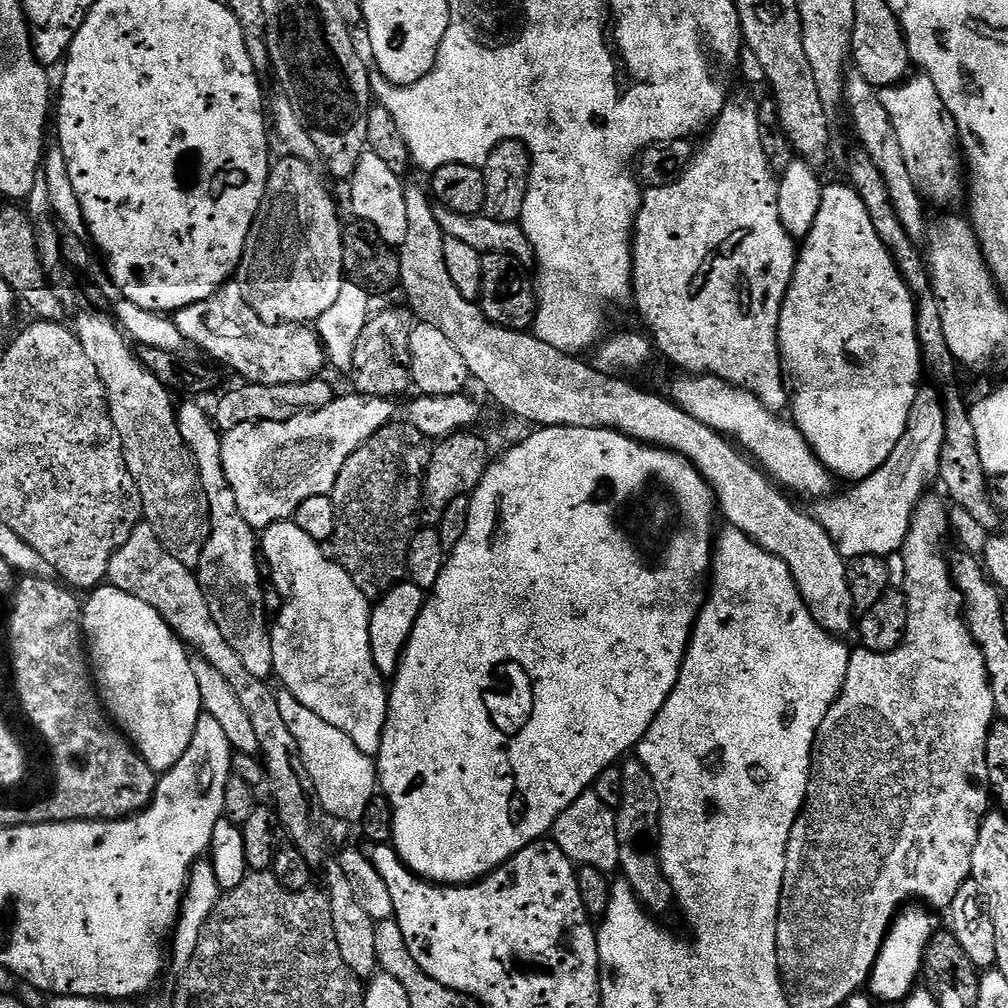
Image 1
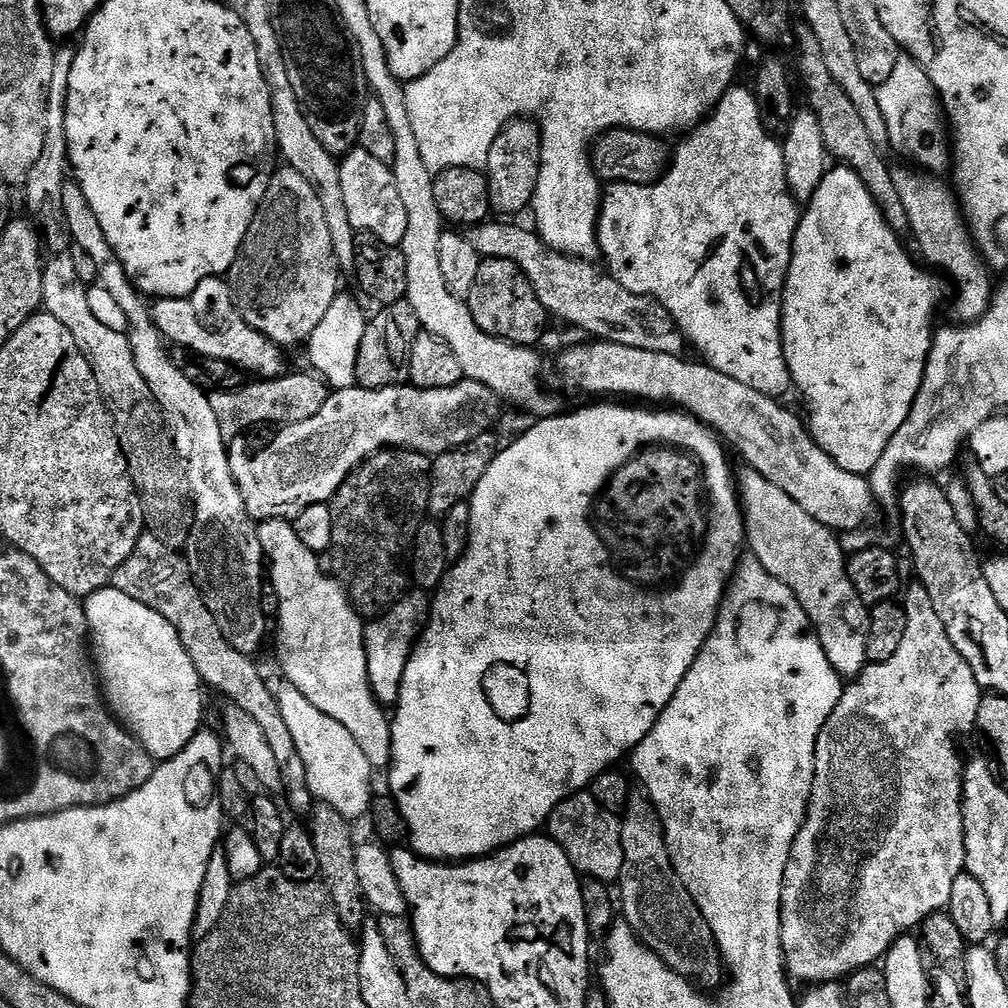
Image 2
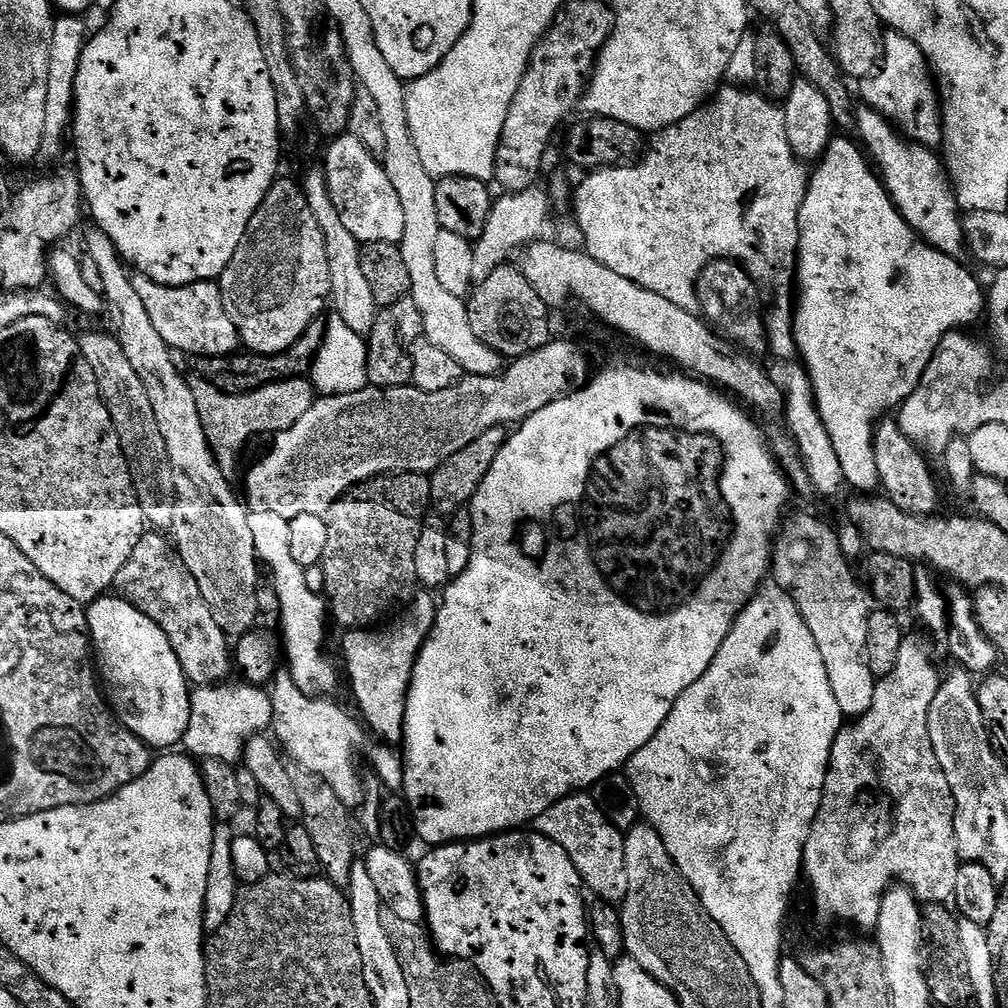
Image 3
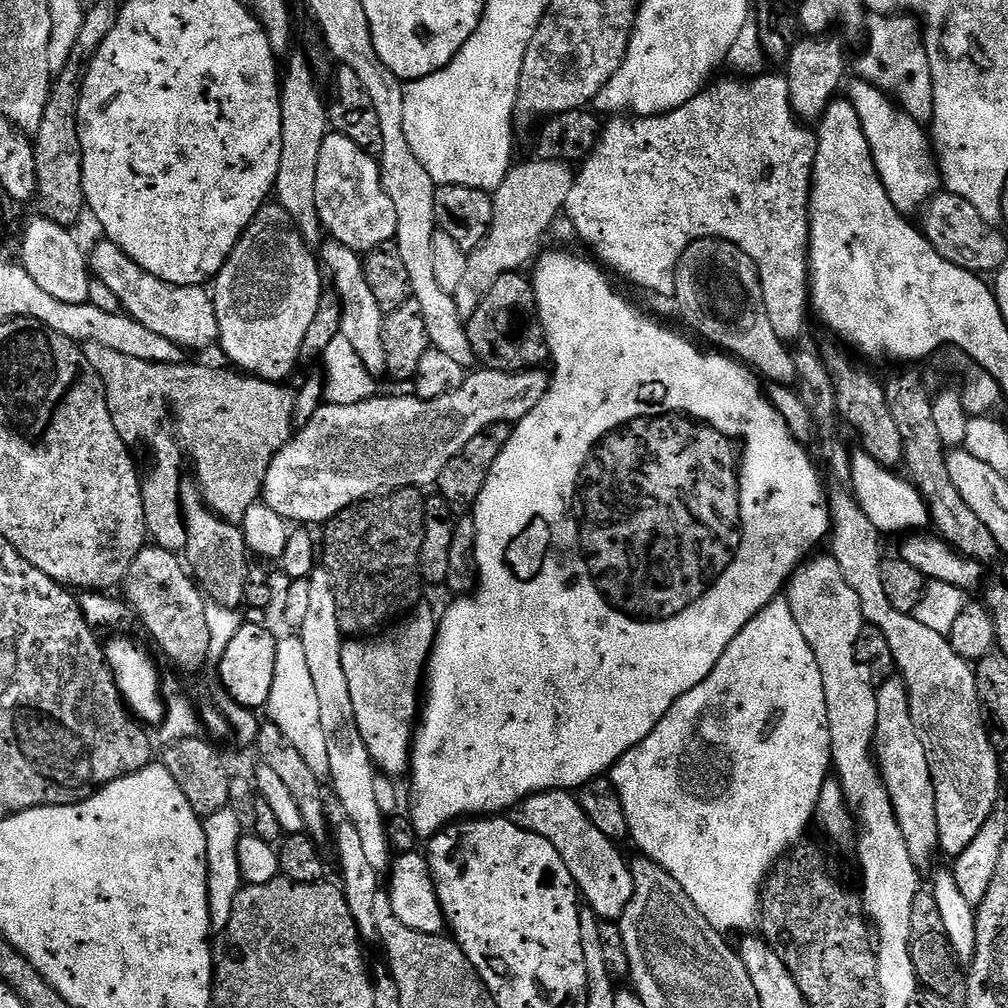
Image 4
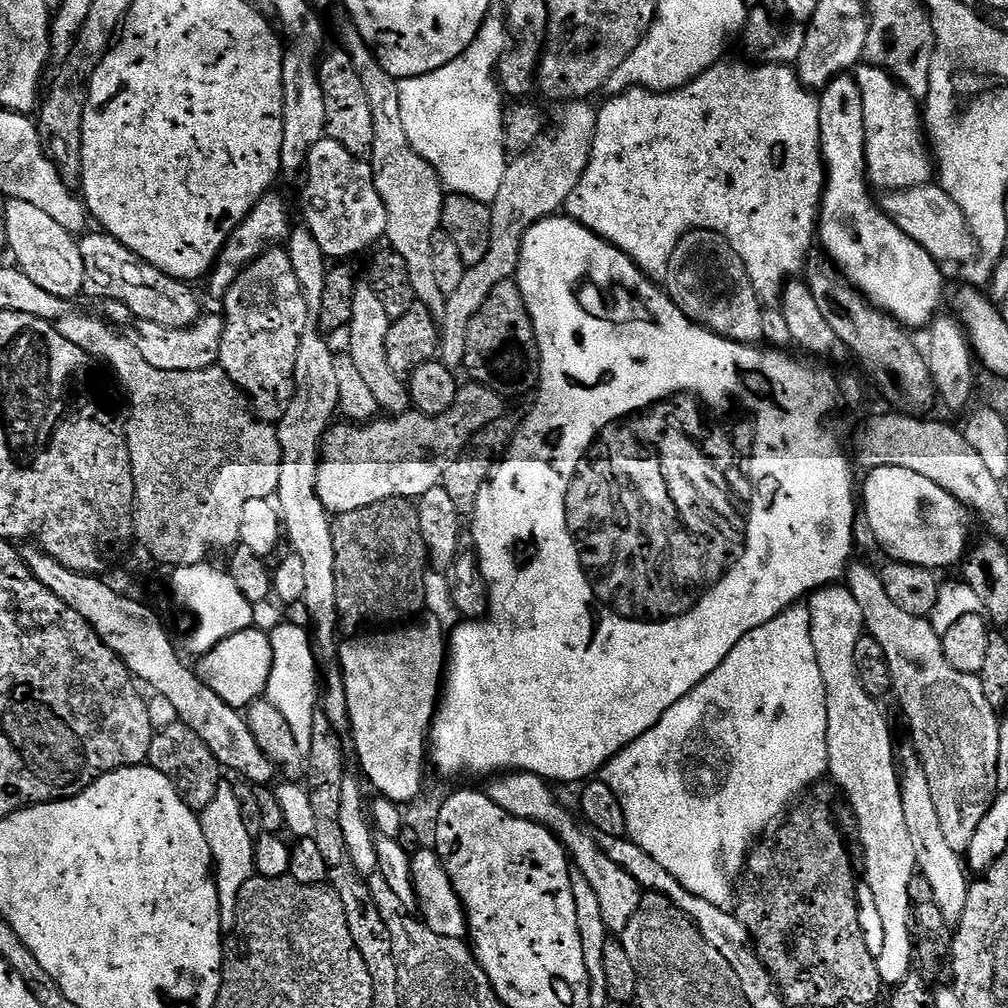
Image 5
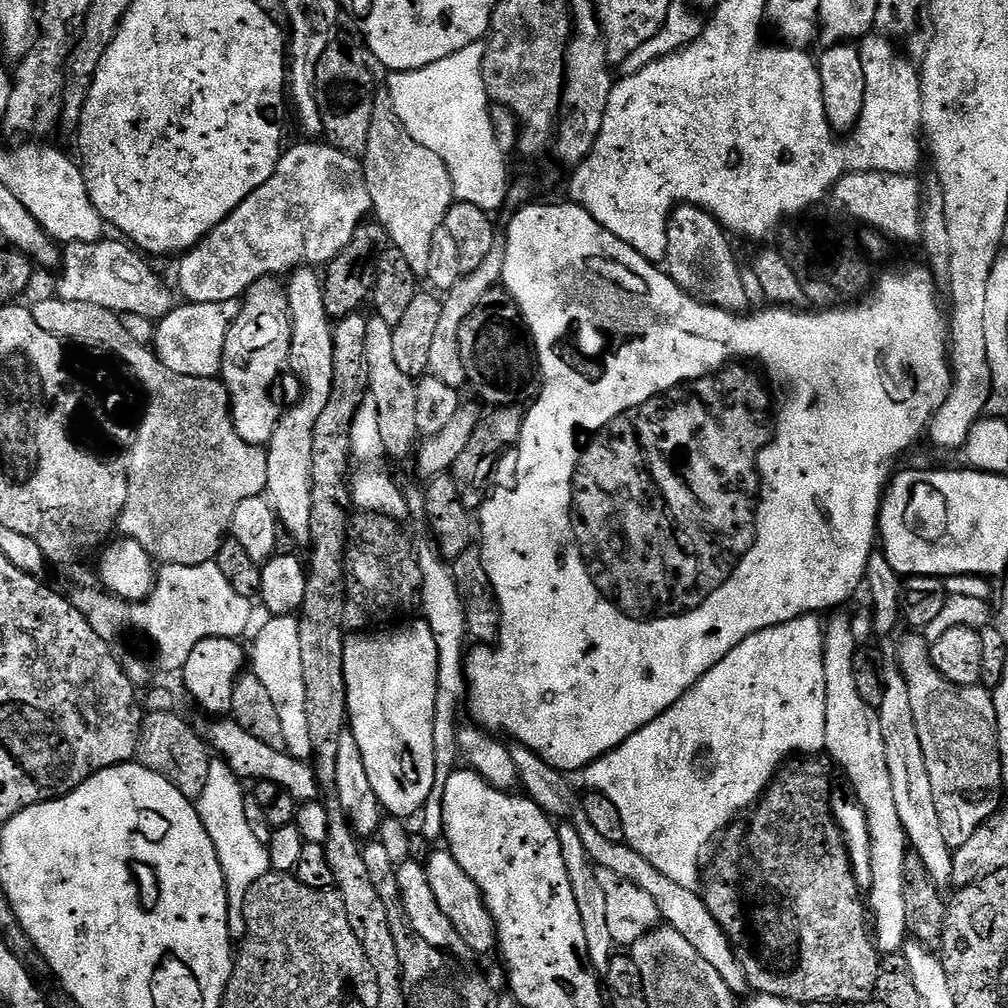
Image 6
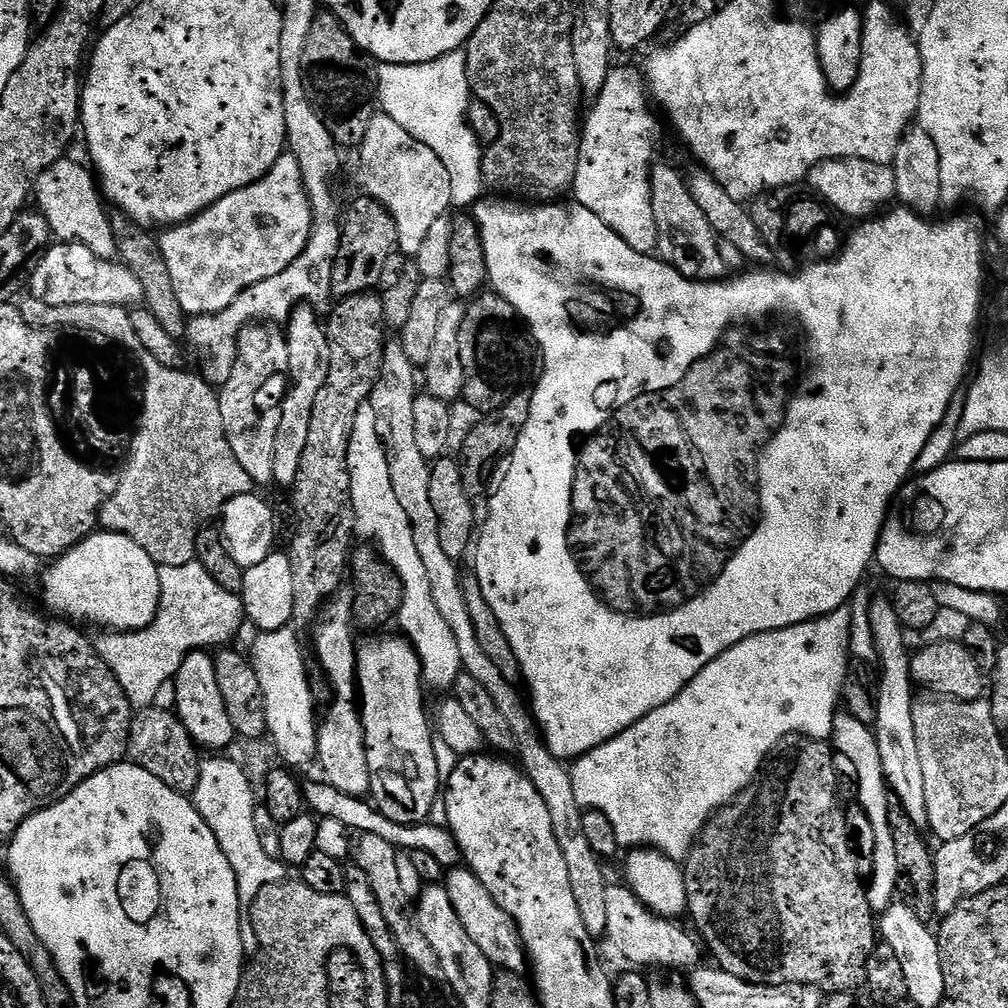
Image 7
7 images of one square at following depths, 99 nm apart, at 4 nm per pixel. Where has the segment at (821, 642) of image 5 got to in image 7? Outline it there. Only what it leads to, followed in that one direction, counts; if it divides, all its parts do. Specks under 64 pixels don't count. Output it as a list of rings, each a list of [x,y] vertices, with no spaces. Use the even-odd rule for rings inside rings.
[[[851,714],[837,715],[832,727],[831,743],[841,757],[852,763],[856,771],[856,788],[860,791],[860,808],[872,827],[872,881],[866,884],[868,901],[873,913],[883,914],[884,911],[897,899],[900,887],[898,874],[898,858],[894,851],[894,834],[890,830],[890,791],[887,778],[884,776],[882,757],[879,753],[876,733],[869,725],[864,724],[857,716]]]

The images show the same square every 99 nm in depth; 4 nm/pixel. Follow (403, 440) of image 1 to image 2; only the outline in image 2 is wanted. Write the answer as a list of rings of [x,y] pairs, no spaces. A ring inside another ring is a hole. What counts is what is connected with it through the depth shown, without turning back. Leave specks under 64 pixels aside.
[[[385,450],[374,453],[359,464],[342,482],[330,501],[334,534],[331,556],[336,560],[330,567],[335,579],[344,586],[348,598],[364,618],[375,618],[387,612],[410,588],[410,553],[418,534],[418,526],[425,523],[428,511],[428,495],[432,481],[432,460],[421,452]]]

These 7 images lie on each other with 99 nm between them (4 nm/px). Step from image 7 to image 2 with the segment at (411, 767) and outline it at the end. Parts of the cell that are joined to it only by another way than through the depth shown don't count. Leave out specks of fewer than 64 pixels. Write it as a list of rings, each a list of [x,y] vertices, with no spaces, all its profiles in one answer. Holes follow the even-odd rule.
[[[413,587],[387,612],[382,612],[365,623],[366,670],[372,692],[381,704],[394,706],[398,702],[402,690],[402,674],[406,674],[406,662],[410,662],[412,652],[416,649],[416,641],[428,627],[428,615],[431,613],[432,601],[429,593],[423,588]]]

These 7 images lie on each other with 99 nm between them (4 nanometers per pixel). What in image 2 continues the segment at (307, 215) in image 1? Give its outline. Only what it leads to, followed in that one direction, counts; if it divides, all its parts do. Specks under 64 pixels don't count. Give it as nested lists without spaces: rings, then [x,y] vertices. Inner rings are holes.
[[[287,166],[275,169],[270,178],[270,186],[250,222],[250,230],[246,230],[246,238],[226,273],[228,288],[242,318],[254,330],[258,330],[273,344],[303,345],[314,330],[317,329],[326,310],[334,302],[341,291],[340,275],[342,269],[336,261],[334,242],[330,242],[330,226],[326,226],[326,214],[322,214],[322,202],[318,202],[318,194],[314,194],[314,186],[298,174],[298,170]]]

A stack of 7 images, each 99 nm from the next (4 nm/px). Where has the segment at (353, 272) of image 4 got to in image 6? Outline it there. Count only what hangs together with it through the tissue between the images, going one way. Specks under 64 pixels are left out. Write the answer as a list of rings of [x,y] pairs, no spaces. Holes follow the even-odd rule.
[[[373,315],[366,326],[366,366],[368,367],[368,392],[378,406],[378,430],[382,434],[382,446],[393,461],[413,455],[418,444],[418,413],[416,380],[402,374],[394,358],[393,328],[382,318]]]

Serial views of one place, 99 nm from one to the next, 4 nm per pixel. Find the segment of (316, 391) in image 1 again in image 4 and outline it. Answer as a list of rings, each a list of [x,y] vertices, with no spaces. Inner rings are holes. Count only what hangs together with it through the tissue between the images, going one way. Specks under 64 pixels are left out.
[[[93,340],[87,341],[83,350],[90,366],[94,366],[104,380],[114,430],[118,430],[122,442],[129,446],[140,444],[143,440],[152,444],[156,465],[149,476],[143,477],[142,487],[146,526],[155,547],[177,554],[184,551],[186,532],[183,523],[178,522],[177,508],[177,497],[182,487],[180,452],[185,452],[196,467],[195,483],[204,503],[223,520],[243,521],[246,510],[261,499],[270,462],[293,438],[292,424],[297,423],[296,392],[288,389],[289,385],[284,382],[262,380],[259,376],[239,374],[234,370],[223,372],[208,364],[154,364],[150,360],[130,358],[126,354],[118,354],[118,350],[106,350],[106,346],[98,346],[98,342]]]

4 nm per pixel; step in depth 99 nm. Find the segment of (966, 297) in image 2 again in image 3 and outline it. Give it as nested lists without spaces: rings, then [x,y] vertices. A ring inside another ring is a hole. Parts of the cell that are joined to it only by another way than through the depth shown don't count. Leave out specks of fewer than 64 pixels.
[[[865,107],[864,111],[864,120],[862,116],[862,128],[864,124],[864,128],[868,132],[876,132],[876,160],[874,156],[874,164],[878,169],[879,175],[882,177],[884,181],[884,189],[888,191],[889,196],[892,197],[892,203],[896,205],[900,217],[907,222],[909,226],[916,232],[916,235],[920,237],[921,240],[924,241],[925,244],[929,244],[930,247],[938,249],[942,254],[946,254],[947,256],[954,256],[957,258],[963,257],[966,252],[966,245],[964,243],[964,225],[962,223],[962,212],[956,203],[956,189],[952,187],[949,179],[947,171],[942,163],[941,157],[937,155],[935,151],[931,148],[924,148],[921,144],[913,144],[911,140],[900,135],[899,132],[893,128],[891,122],[885,119],[884,116],[878,114],[875,110],[870,107]]]

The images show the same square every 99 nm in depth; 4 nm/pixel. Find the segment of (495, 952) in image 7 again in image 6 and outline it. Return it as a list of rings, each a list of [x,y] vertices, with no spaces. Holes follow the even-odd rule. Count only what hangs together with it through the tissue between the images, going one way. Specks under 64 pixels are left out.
[[[433,850],[428,855],[428,862],[424,865],[426,878],[430,880],[430,886],[434,890],[434,899],[438,901],[438,907],[442,914],[450,918],[454,930],[462,934],[462,942],[470,946],[470,950],[477,957],[488,956],[497,951],[496,923],[486,906],[484,896],[478,890],[478,886],[464,870],[458,866],[458,862],[447,850]]]

